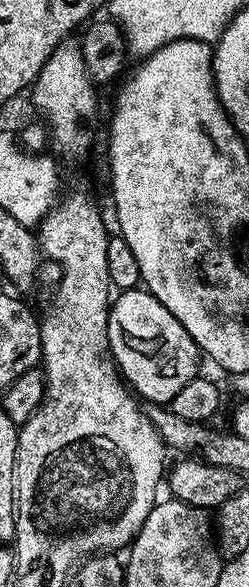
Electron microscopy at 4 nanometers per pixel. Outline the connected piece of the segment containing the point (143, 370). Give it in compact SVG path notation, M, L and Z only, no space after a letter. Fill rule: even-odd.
M141 287L127 288L113 297L108 322L108 342L109 355L123 381L143 401L151 404L169 405L170 399L180 394L181 388L188 386L188 382L199 375L200 349L197 342L151 292Z

